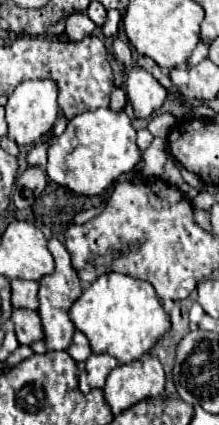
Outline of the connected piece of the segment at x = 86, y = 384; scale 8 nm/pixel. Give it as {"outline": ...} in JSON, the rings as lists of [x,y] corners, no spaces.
{"outline":[[[92,354],[85,361],[85,369],[79,376],[78,387],[81,392],[87,394],[93,389],[104,388],[108,374],[116,366],[118,366],[118,362],[110,354]]]}

